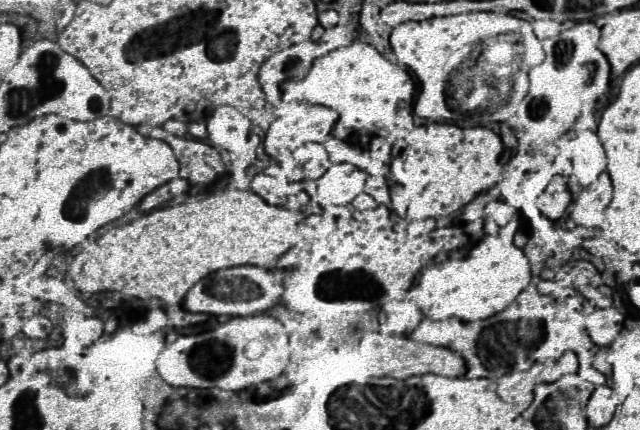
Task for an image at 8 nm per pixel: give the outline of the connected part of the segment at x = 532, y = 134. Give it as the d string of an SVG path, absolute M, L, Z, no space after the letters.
M594 22L572 24L554 38L544 40L546 60L530 70L530 90L516 108L516 128L520 130L520 144L532 152L566 134L572 124L610 90L610 66L606 56L598 50L600 28Z

